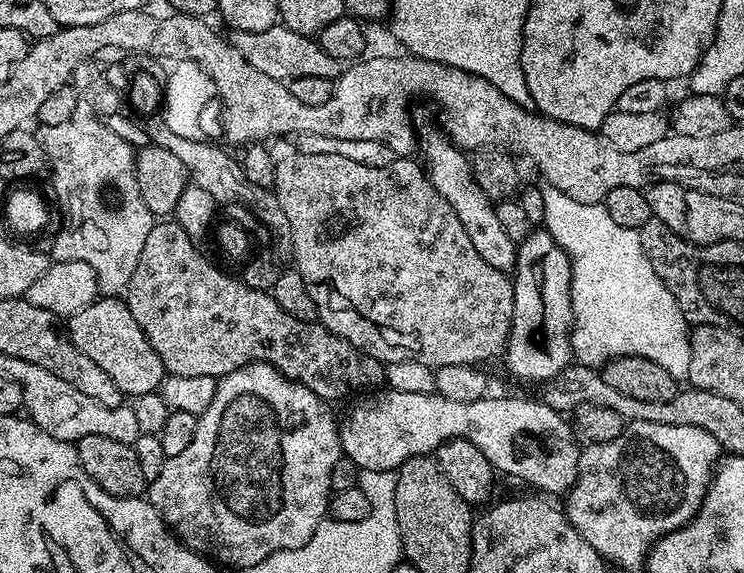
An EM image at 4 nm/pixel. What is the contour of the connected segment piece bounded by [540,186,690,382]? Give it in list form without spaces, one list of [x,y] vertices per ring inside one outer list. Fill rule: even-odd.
[[[551,186],[540,188],[546,202],[543,227],[572,263],[572,355],[579,363],[603,366],[617,356],[641,356],[658,362],[677,382],[683,381],[690,370],[690,325],[674,302],[674,294],[654,274],[642,250],[637,229],[618,226],[604,209],[603,203],[574,202],[570,194]]]

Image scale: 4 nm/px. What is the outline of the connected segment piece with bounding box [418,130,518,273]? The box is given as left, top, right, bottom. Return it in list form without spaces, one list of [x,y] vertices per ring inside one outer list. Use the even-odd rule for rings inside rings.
[[[443,131],[428,132],[419,137],[419,151],[424,151],[423,167],[428,173],[428,180],[454,206],[454,214],[458,214],[458,222],[462,222],[462,227],[466,230],[466,235],[470,237],[470,242],[474,245],[474,250],[478,250],[478,255],[482,257],[489,266],[494,266],[494,270],[502,270],[511,273],[516,267],[517,244],[503,232],[502,226],[498,223],[496,204],[490,198],[486,198],[486,193],[482,191],[482,186],[474,182],[471,159],[466,155],[465,149],[456,147]]]

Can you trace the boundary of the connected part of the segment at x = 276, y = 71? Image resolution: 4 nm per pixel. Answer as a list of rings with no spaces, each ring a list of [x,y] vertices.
[[[277,22],[270,30],[261,32],[232,32],[230,43],[254,66],[254,70],[262,70],[262,74],[275,80],[290,81],[294,78],[326,78],[335,81],[342,71],[341,61],[330,58],[326,50],[322,50],[319,39],[303,36]]]

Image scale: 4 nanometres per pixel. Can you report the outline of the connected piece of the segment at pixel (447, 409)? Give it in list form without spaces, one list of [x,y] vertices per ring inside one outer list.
[[[391,390],[373,391],[371,394],[365,395],[365,400],[357,399],[352,409],[343,417],[339,417],[340,425],[340,450],[343,455],[349,456],[353,462],[363,471],[370,470],[386,470],[387,472],[399,469],[400,465],[405,464],[411,456],[427,456],[435,453],[438,446],[442,446],[447,440],[469,440],[474,442],[474,446],[478,446],[478,450],[482,450],[482,454],[486,454],[486,458],[492,463],[493,469],[497,473],[505,472],[508,476],[517,476],[524,484],[529,484],[529,489],[535,490],[540,494],[552,494],[548,492],[567,493],[571,488],[576,475],[578,474],[578,466],[580,465],[580,448],[578,447],[578,437],[574,431],[573,425],[561,413],[555,412],[550,406],[546,406],[543,399],[527,400],[524,396],[495,396],[489,394],[482,400],[474,402],[454,402],[454,398],[446,398],[445,396],[437,396],[435,392],[427,392],[426,394],[402,394],[401,392],[393,392]]]

